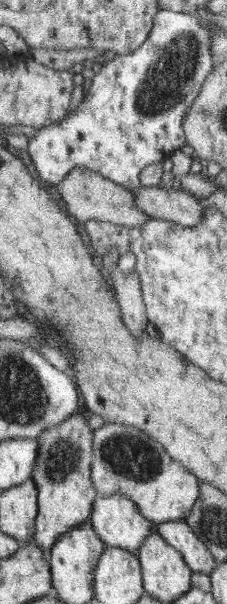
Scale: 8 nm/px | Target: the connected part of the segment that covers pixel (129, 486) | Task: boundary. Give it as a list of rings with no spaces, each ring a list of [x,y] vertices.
[[[107,422],[94,430],[92,481],[98,490],[98,499],[99,497],[109,497],[114,492],[124,493],[138,503],[140,512],[155,525],[186,519],[201,499],[200,485],[202,481],[196,474],[174,460],[162,442],[156,441],[147,432],[136,426],[127,426],[120,422]]]

